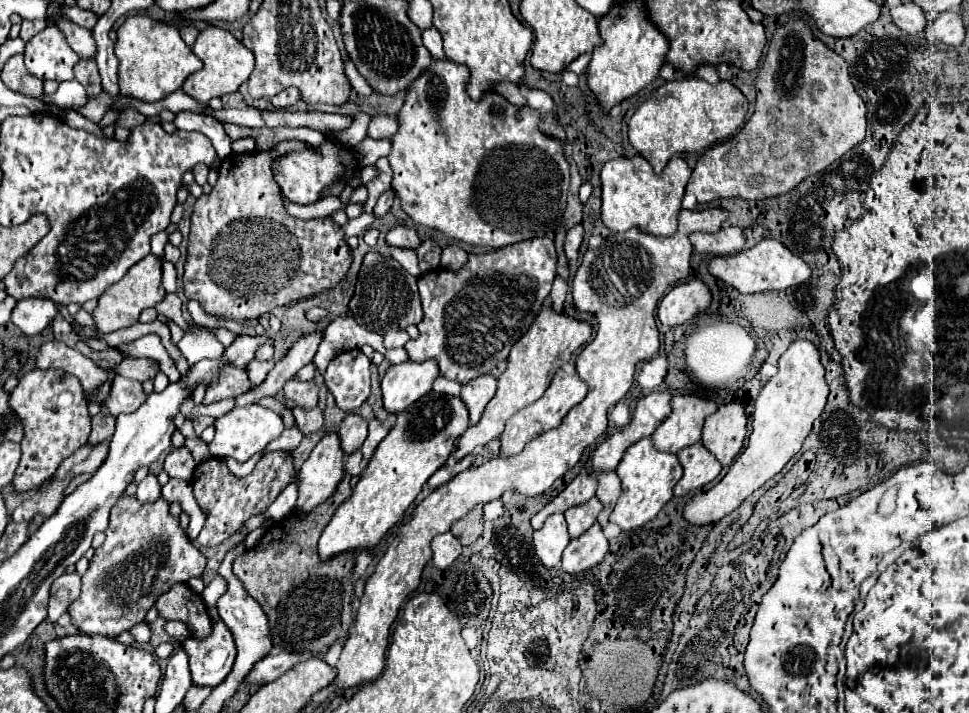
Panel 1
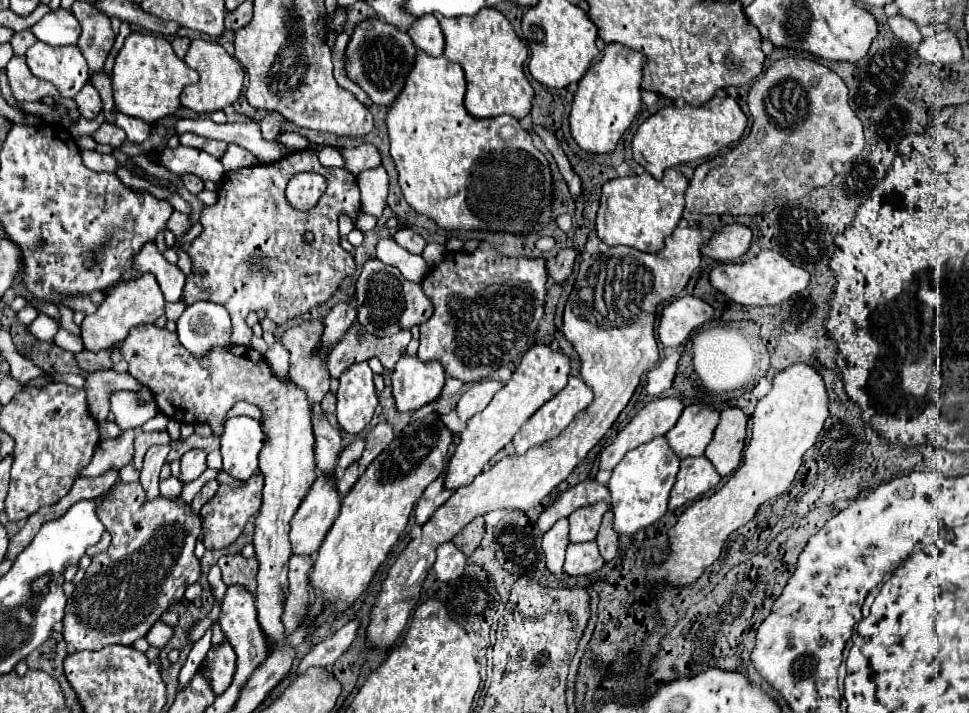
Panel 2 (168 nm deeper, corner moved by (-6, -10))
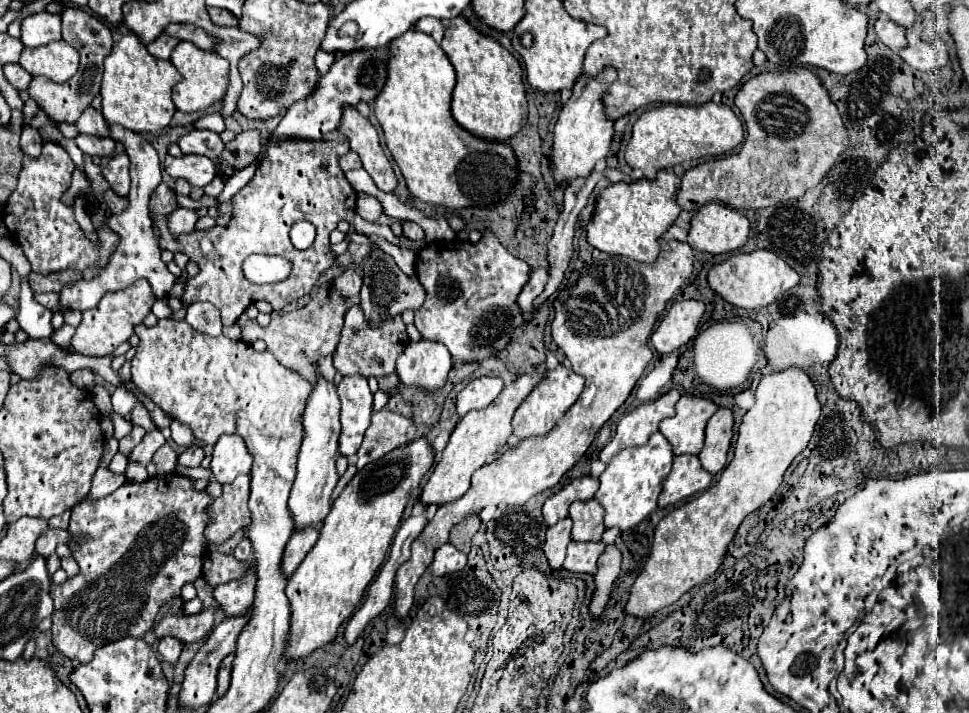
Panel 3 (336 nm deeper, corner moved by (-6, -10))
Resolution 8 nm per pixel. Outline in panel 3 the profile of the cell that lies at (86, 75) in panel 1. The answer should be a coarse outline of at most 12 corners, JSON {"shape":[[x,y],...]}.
{"shape":[[87,107],[77,125],[79,133],[109,135],[101,111]]}

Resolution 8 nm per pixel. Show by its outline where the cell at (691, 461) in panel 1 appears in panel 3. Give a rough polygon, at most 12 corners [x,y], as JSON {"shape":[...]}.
{"shape":[[697,455],[673,459],[659,507],[707,491],[713,475]]}

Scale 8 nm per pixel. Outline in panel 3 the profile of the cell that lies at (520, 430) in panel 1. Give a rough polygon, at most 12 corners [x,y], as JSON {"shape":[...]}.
{"shape":[[547,371],[515,413],[513,435],[549,433],[575,405],[585,379]]}

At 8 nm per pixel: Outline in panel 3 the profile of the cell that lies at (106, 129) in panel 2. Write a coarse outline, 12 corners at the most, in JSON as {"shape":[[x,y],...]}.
{"shape":[[79,133],[77,147],[89,155],[111,155],[113,137],[89,137]]}

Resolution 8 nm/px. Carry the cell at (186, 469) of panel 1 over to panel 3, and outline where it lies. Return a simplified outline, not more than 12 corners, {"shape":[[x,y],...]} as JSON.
{"shape":[[189,445],[179,455],[179,465],[199,467],[205,453],[199,445]]}

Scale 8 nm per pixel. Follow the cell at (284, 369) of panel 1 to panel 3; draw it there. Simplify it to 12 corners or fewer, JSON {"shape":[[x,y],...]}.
{"shape":[[349,265],[335,279],[335,289],[345,301],[357,301],[361,275]]}

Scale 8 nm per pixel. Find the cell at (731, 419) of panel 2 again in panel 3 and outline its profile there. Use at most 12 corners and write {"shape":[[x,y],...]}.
{"shape":[[721,407],[707,423],[699,461],[713,475],[727,467],[733,411]]}

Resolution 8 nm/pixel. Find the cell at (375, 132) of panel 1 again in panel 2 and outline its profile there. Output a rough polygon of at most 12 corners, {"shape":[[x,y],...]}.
{"shape":[[363,143],[343,149],[347,169],[359,175],[381,165],[379,151]]}

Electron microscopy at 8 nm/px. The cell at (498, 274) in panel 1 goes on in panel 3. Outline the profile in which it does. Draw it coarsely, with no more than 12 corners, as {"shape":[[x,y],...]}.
{"shape":[[487,229],[427,243],[425,341],[481,363],[523,331],[531,267]]}

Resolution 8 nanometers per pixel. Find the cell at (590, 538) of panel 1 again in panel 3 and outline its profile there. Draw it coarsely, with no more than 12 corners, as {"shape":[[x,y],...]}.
{"shape":[[571,541],[563,567],[595,575],[605,543]]}

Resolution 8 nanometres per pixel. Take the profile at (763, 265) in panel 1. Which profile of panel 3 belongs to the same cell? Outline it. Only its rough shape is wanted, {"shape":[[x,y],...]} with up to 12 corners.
{"shape":[[763,249],[729,257],[707,279],[743,309],[771,305],[799,283]]}

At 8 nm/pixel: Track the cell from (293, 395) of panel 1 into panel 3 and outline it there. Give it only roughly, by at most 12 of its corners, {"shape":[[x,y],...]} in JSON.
{"shape":[[323,285],[303,309],[273,313],[263,339],[281,365],[315,385],[339,343],[345,299]]}

